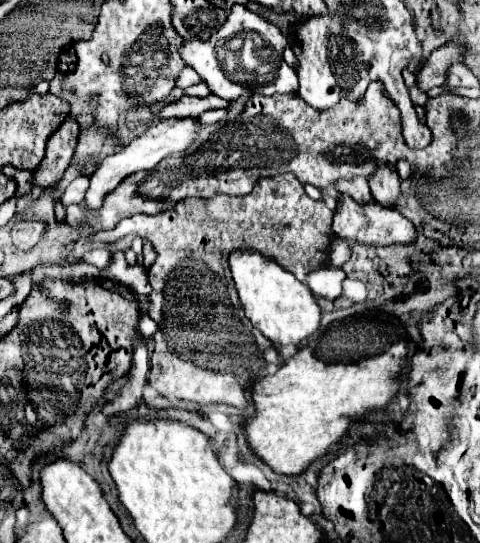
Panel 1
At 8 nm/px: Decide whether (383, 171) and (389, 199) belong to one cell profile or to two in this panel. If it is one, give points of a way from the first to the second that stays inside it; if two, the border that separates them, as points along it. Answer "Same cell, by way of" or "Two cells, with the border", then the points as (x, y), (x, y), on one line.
Same cell, by way of (386, 185)

